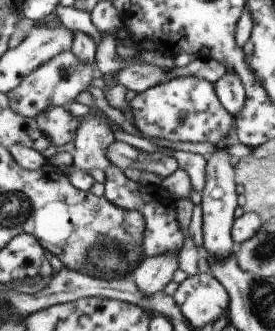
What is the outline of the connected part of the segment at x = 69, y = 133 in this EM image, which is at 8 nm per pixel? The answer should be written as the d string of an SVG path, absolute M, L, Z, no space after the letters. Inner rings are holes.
M53 107L38 116L37 120L51 145L68 145L76 139L76 131L84 123L84 116L75 117L67 108Z

